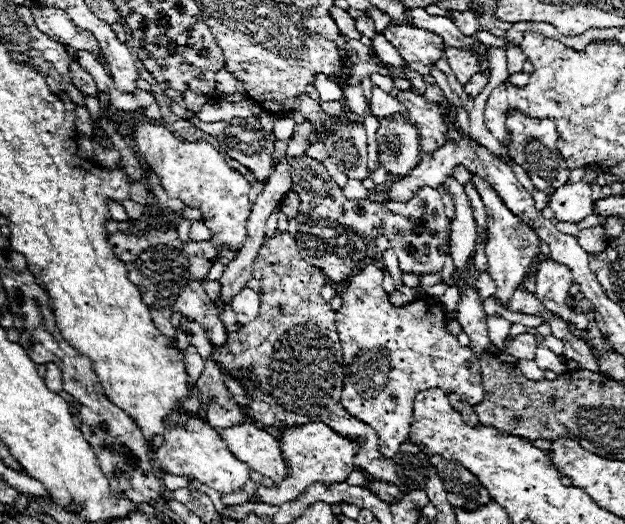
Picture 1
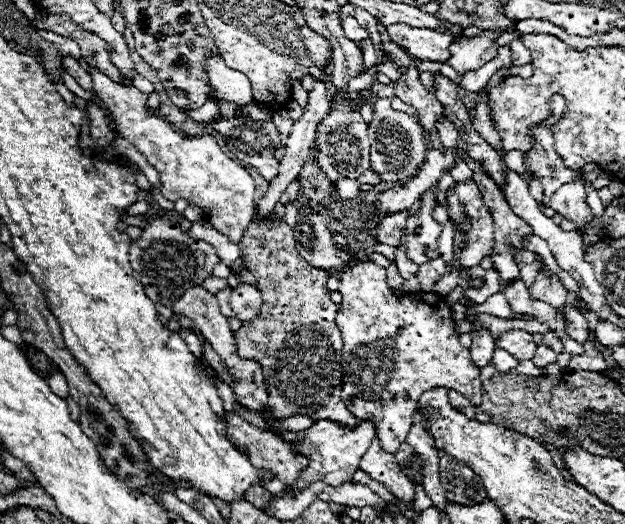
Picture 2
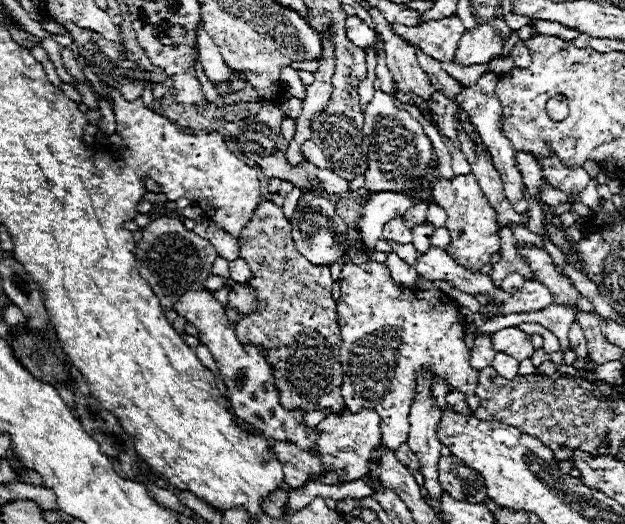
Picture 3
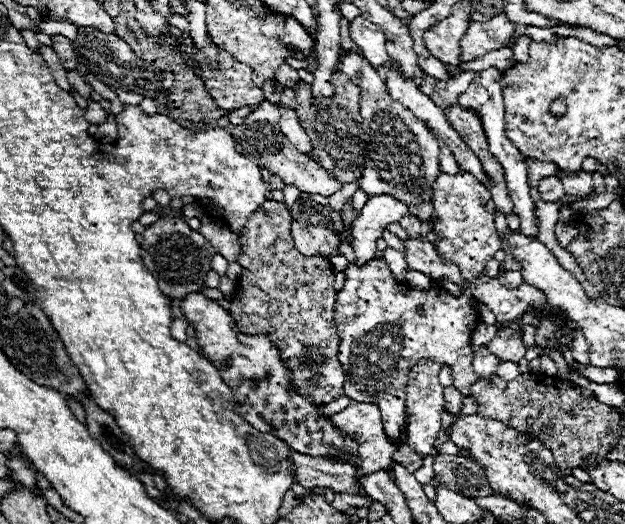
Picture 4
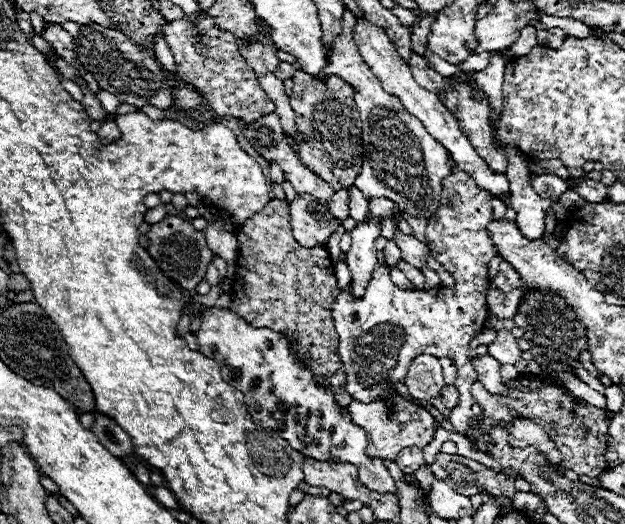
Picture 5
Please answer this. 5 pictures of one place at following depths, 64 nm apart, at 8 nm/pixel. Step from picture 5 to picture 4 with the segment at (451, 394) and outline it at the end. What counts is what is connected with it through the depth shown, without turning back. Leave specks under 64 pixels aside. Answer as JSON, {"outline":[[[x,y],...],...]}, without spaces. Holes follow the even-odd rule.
{"outline":[[[454,386],[444,390],[444,398],[446,398],[446,410],[448,412],[458,414],[462,410],[462,394]]]}

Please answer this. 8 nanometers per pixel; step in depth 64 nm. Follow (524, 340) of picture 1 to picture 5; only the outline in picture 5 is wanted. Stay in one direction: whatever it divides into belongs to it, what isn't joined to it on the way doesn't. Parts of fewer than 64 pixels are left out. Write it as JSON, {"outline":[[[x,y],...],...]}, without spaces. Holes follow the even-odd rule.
{"outline":[[[502,330],[498,332],[496,340],[492,344],[488,344],[488,352],[500,362],[500,364],[516,364],[522,356],[522,350],[518,348],[516,338],[508,332]]]}

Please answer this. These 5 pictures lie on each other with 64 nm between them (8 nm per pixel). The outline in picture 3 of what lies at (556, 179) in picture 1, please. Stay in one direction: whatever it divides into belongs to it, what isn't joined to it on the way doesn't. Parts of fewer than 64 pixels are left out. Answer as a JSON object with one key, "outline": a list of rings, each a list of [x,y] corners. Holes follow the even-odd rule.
{"outline":[[[557,94],[547,102],[547,113],[555,121],[561,121],[568,116],[567,99]],[[550,154],[548,158],[538,158],[538,164],[542,166],[544,182],[554,188],[566,192],[582,192],[590,182],[590,176],[582,168],[562,166],[562,162],[558,162],[554,154]]]}

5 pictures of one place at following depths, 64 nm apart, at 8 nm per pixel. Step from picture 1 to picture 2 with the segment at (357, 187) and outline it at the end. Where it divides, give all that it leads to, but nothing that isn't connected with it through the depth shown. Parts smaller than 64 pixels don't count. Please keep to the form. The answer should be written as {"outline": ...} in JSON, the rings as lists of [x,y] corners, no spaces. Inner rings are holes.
{"outline":[[[342,178],[336,182],[336,188],[338,188],[338,196],[340,198],[346,198],[346,200],[356,200],[360,196],[360,184],[356,180],[348,180],[348,178]]]}

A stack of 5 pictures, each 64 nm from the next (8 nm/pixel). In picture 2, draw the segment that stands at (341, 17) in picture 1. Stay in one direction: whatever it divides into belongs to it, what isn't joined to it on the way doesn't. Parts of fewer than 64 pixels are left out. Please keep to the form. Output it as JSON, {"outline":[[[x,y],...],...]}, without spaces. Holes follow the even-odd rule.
{"outline":[[[342,14],[342,30],[346,38],[354,42],[361,42],[369,37],[369,33],[364,28],[360,28],[357,20],[348,14]]]}

